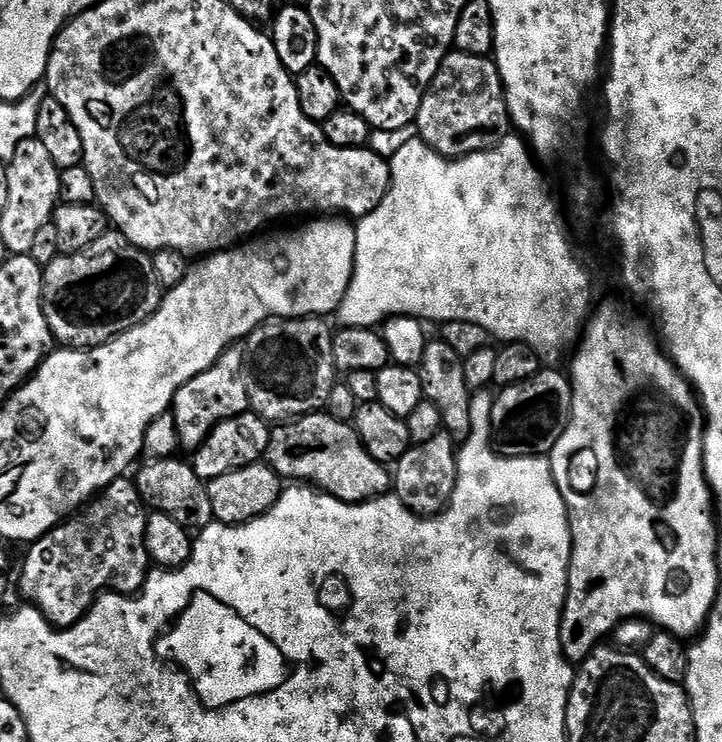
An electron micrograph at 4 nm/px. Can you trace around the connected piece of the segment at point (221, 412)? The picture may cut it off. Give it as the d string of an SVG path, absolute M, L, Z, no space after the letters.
M243 347L227 348L214 366L186 382L178 389L172 399L170 409L178 426L181 449L195 450L202 441L224 420L249 411L248 382L246 379L246 352Z

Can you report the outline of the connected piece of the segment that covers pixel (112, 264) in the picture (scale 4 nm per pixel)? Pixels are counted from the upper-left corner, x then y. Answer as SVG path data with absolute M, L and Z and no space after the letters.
M118 230L101 234L90 246L77 252L66 252L54 258L54 262L43 265L44 270L44 313L53 337L61 345L70 348L91 350L97 344L107 344L126 330L141 324L160 308L162 289L158 274L154 274L152 256L144 249L134 246Z

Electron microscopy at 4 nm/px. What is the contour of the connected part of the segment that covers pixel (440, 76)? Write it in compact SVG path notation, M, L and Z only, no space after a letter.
M449 52L442 66L438 66L438 74L428 83L414 128L420 131L419 139L449 158L475 156L495 149L510 132L504 83L495 59Z

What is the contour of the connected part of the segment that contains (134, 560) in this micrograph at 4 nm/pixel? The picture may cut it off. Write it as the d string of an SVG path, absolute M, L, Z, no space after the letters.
M121 478L115 480L114 483L108 485L95 498L83 505L75 514L68 517L66 520L60 521L55 528L45 534L40 540L32 541L28 552L24 556L24 565L20 568L20 592L25 596L25 601L31 602L35 607L39 608L41 614L46 617L55 628L68 628L72 624L76 624L80 619L91 610L93 604L96 603L96 597L111 590L113 592L123 592L125 594L135 594L140 591L140 587L146 582L150 571L150 561L148 559L148 551L146 550L146 542L144 541L144 531L146 530L146 522L148 521L149 513L146 509L146 501L141 498L140 492L136 489L136 481L132 478Z

